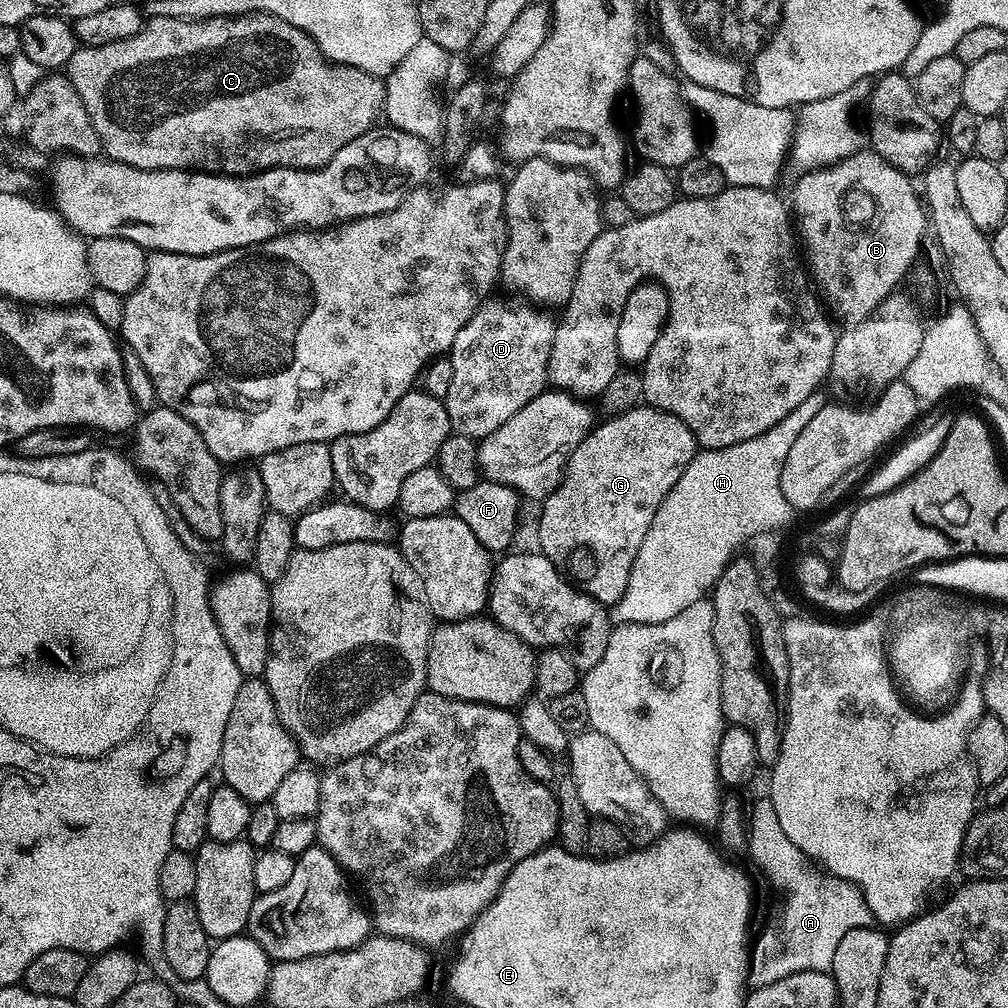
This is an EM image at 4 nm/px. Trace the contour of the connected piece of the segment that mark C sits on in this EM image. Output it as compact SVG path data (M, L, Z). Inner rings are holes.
M248 12L245 16L215 16L205 20L153 16L141 23L138 34L122 42L110 42L97 48L77 47L66 65L66 75L74 90L78 90L78 98L82 98L86 114L90 114L90 122L100 139L103 155L109 160L142 170L179 168L222 176L255 176L256 173L271 168L319 170L330 162L330 158L334 158L334 154L338 154L338 150L342 150L342 146L346 146L346 142L354 142L354 138L370 131L384 111L385 81L381 77L372 76L366 70L352 65L329 60L314 42L314 38L307 36L298 26L290 26L290 22L268 12Z

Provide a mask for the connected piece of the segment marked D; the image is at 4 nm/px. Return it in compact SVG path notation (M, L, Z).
M495 298L489 299L487 302L481 303L480 308L472 315L470 322L466 322L466 326L462 326L462 330L458 330L458 338L454 338L452 343L452 351L450 353L454 366L454 378L451 379L449 393L444 397L444 405L448 411L448 417L452 423L452 432L458 436L468 436L474 441L481 441L485 436L494 434L494 430L498 430L498 426L502 426L502 422L510 422L510 418L514 418L514 414L518 414L518 410L522 410L522 406L526 406L536 397L539 392L545 391L548 384L548 359L550 358L550 346L554 342L554 330L556 329L553 317L540 311L534 306L524 306L528 308L511 308L508 304L503 304Z

